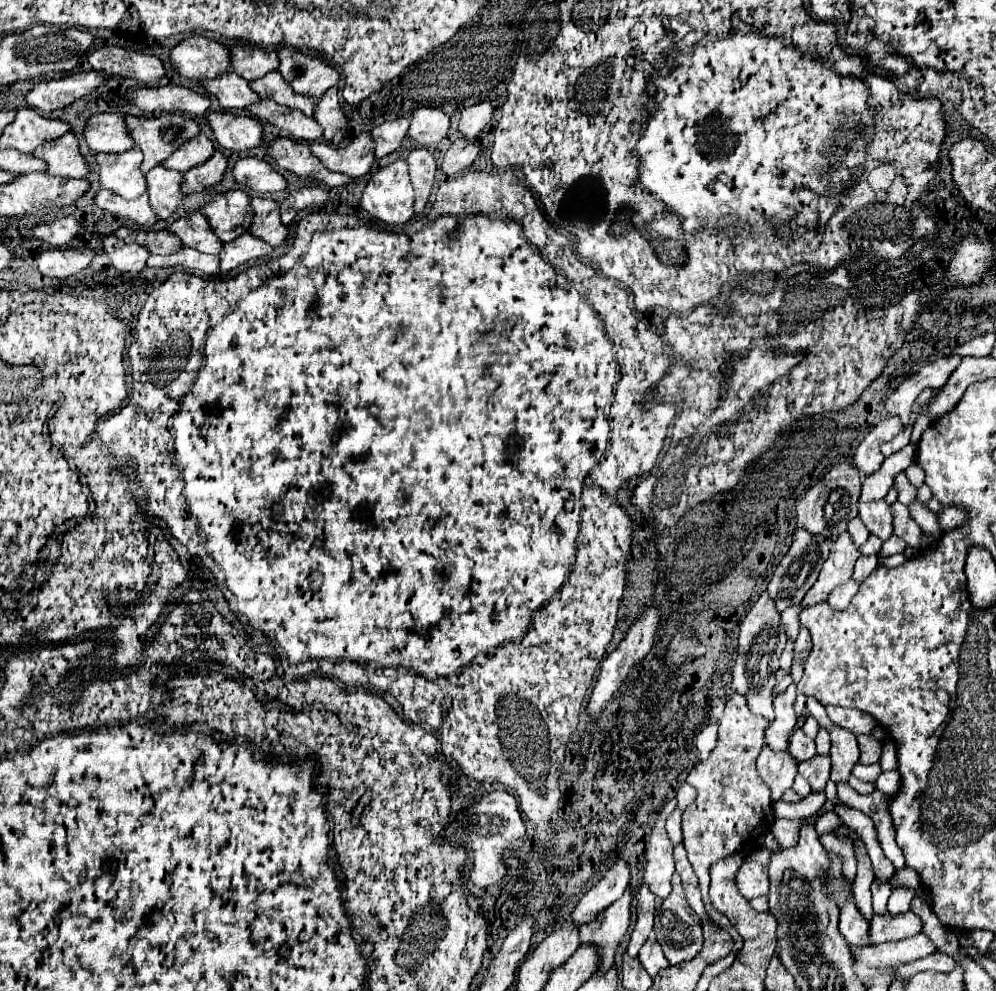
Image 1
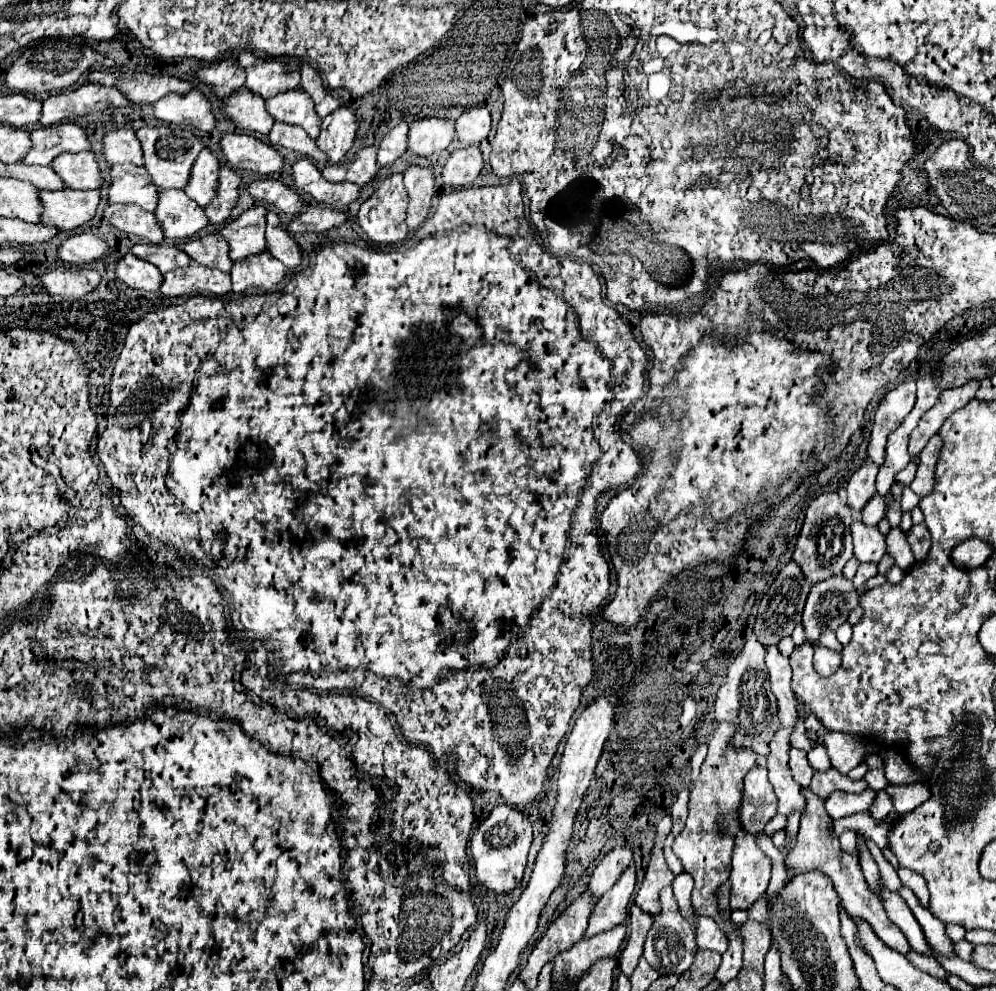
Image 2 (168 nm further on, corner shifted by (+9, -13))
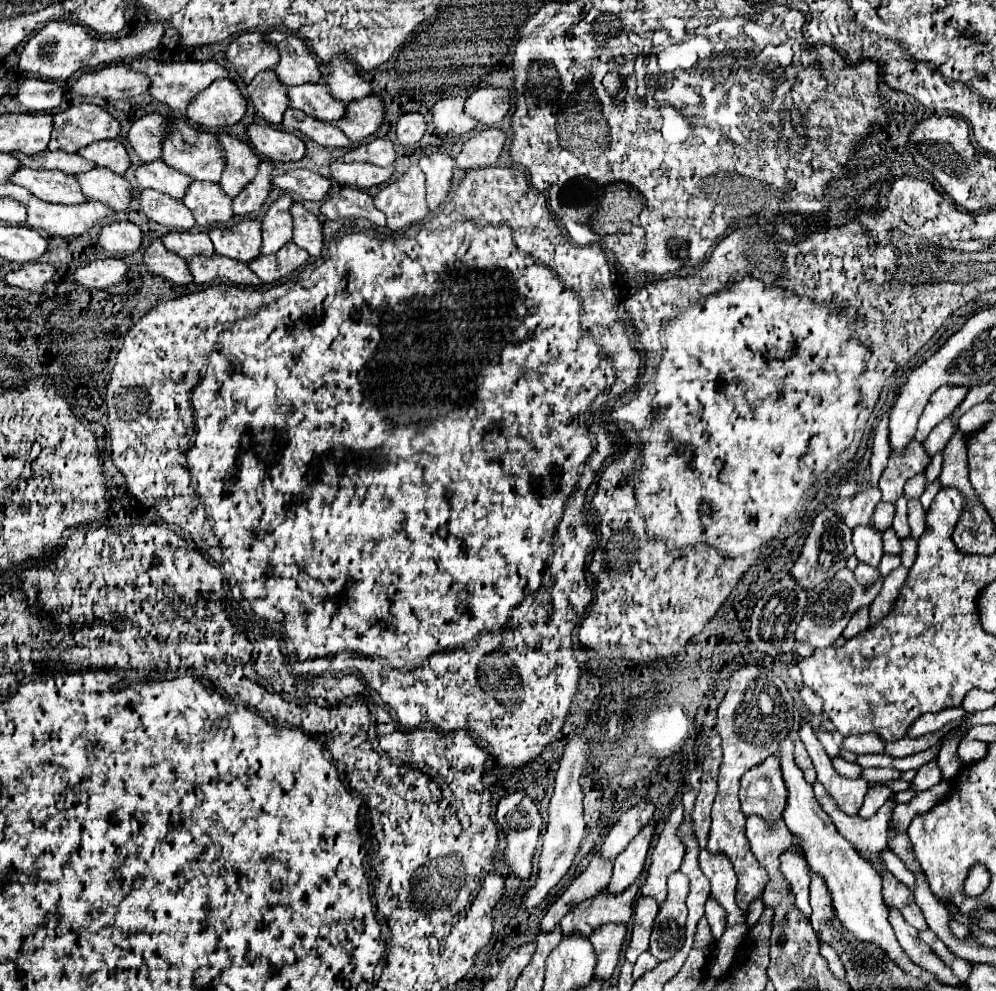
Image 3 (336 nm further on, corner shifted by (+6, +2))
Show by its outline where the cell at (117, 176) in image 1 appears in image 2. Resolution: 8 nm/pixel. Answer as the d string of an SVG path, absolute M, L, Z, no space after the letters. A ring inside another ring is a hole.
M115 164L109 170L111 186L107 194L109 204L137 204L153 212L157 204L157 188L151 184L143 166Z

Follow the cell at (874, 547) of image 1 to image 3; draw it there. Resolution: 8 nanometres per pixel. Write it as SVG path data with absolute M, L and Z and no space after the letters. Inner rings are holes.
M858 565L856 571L854 571L854 575L856 575L856 581L858 581L864 589L870 589L870 587L882 577L880 571L878 571L878 569L872 569L870 565Z

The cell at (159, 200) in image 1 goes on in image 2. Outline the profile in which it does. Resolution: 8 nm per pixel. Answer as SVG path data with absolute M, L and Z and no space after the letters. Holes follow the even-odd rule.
M177 188L159 190L157 208L153 214L165 238L169 240L183 240L187 236L197 234L201 228L209 224L203 208L197 202L189 200L189 196Z

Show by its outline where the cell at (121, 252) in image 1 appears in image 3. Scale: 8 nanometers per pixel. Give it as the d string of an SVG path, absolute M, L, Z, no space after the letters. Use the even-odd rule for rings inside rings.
M154 241L146 251L144 251L144 263L148 267L148 271L168 279L168 281L174 281L178 285L188 285L192 283L192 275L190 275L190 269L188 269L188 263L178 257L176 253L168 251L162 241Z

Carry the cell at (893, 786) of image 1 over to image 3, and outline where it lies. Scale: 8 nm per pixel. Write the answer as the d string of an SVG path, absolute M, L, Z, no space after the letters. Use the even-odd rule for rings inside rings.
M930 761L930 763L926 763L924 767L918 769L916 779L912 781L912 789L926 791L926 789L938 785L940 781L942 781L942 771L940 771L940 767L938 767L936 761Z

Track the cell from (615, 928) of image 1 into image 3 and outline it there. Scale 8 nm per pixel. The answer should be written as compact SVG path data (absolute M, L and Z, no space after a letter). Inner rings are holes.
M646 825L640 829L628 843L628 847L620 853L620 857L614 859L614 875L608 885L610 891L622 893L642 871L646 865L650 841L652 841L652 825Z

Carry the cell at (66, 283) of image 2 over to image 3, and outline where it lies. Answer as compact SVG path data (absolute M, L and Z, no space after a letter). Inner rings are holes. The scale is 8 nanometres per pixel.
M98 259L76 269L76 281L88 289L106 289L126 279L128 263L122 259Z

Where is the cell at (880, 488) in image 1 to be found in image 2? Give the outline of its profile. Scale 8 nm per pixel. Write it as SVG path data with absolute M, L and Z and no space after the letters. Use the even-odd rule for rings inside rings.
M875 494L861 510L861 522L869 526L877 526L877 522L885 516L885 498L881 494Z

